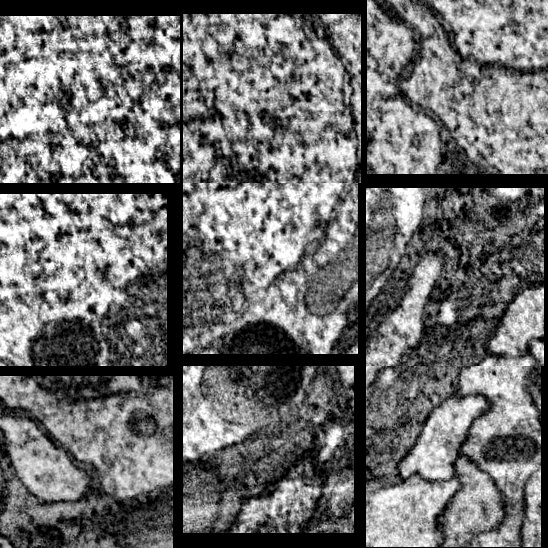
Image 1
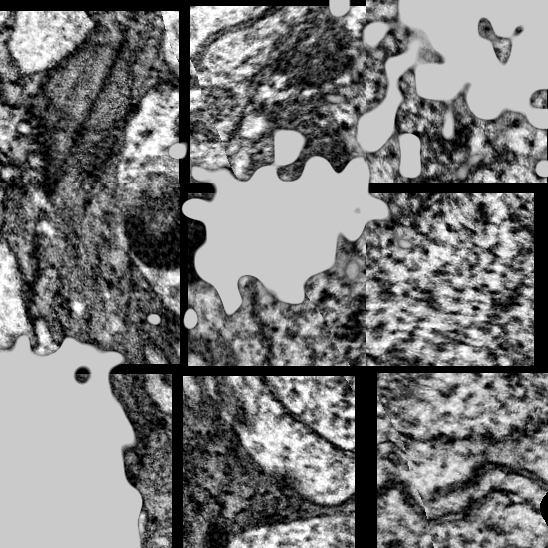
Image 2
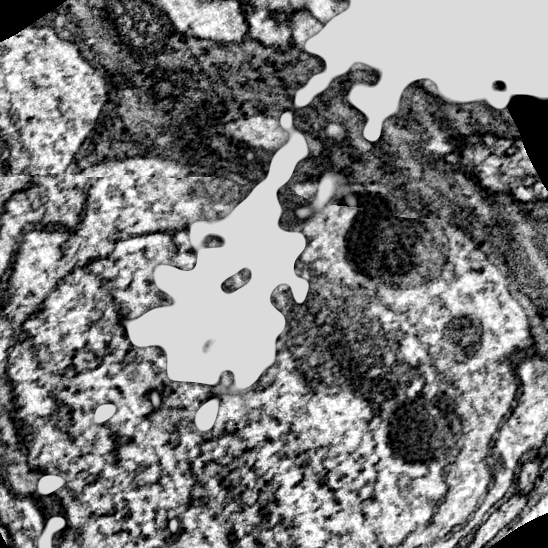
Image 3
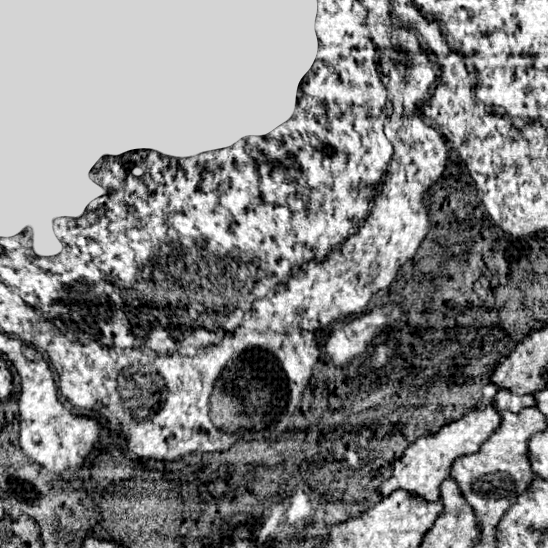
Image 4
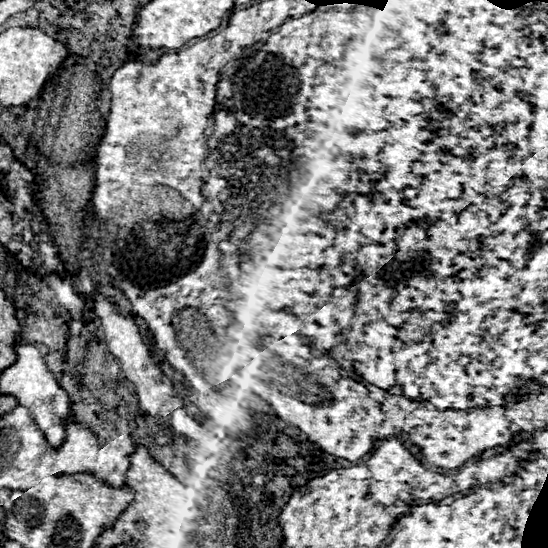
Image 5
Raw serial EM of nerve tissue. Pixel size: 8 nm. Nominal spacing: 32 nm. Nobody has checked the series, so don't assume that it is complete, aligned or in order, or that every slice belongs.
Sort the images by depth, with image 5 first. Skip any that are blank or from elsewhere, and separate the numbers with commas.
5, 1, 3, 2, 4

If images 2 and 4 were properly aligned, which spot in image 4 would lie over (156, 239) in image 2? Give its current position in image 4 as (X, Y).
(273, 393)

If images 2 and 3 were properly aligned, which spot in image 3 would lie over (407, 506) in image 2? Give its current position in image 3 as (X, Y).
(52, 224)

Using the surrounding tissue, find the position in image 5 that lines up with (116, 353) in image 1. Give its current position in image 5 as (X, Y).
(250, 133)

